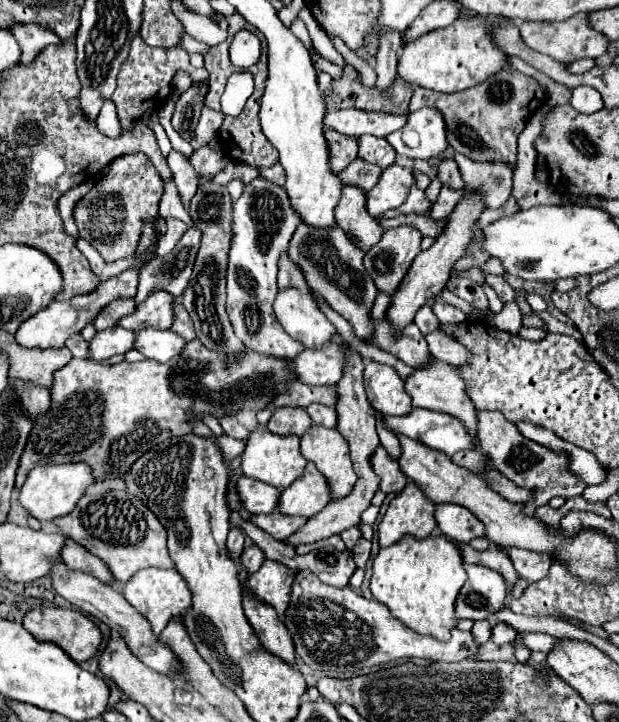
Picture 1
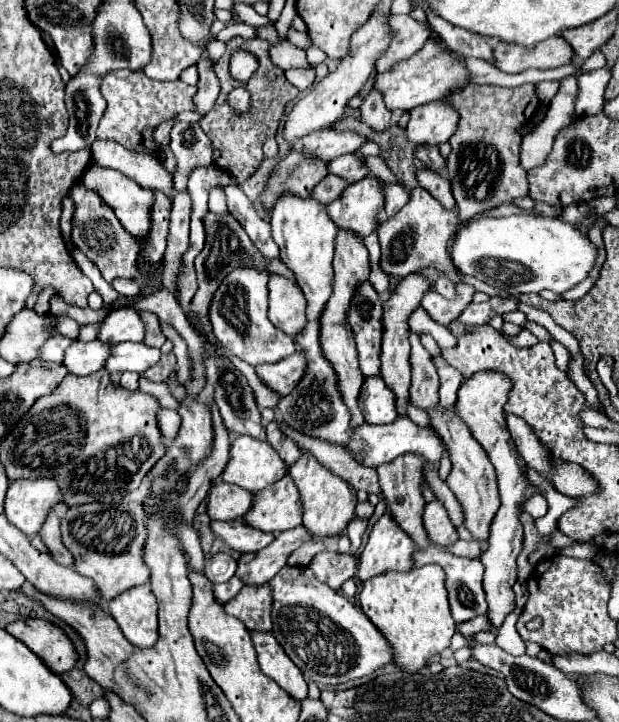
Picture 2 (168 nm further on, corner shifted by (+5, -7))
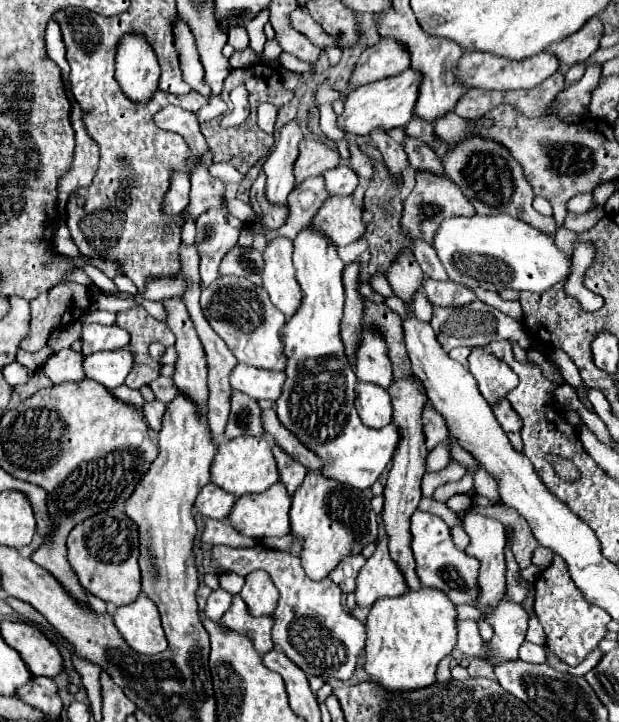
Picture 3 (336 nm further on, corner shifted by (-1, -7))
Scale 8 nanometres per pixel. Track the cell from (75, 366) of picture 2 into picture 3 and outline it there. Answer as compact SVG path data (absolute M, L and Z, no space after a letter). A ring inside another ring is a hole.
M62 349L54 353L42 367L46 375L52 379L52 383L64 383L64 381L82 381L84 379L84 353Z

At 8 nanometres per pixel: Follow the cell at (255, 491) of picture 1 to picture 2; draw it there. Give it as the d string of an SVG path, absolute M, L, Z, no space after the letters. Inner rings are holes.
M214 483L210 495L206 497L206 513L216 521L240 519L252 503L252 493L230 483Z

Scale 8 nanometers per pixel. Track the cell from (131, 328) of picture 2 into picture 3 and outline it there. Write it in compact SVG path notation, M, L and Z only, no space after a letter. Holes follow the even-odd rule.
M116 323L112 325L84 325L82 327L82 353L92 355L96 351L124 349L130 345L130 333Z

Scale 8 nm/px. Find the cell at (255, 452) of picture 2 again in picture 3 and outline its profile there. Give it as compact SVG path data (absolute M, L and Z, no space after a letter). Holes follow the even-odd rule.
M250 435L224 439L218 445L218 453L214 457L210 473L212 473L212 483L216 483L224 491L230 491L238 497L246 493L262 493L280 481L280 473L278 473L270 443L264 437L250 437Z

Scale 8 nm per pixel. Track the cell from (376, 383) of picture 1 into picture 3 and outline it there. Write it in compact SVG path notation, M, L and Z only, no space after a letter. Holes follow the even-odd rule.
M358 383L356 385L356 409L364 425L372 429L380 429L392 423L392 403L380 385L374 383Z

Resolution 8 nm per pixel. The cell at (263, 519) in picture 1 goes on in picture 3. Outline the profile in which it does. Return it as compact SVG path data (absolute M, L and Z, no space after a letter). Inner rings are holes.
M206 519L204 521L204 533L202 533L202 541L210 543L210 545L228 545L228 547L254 547L258 545L256 539L246 537L246 535L238 535L234 531L232 525L228 525L228 521L216 521L216 519Z

